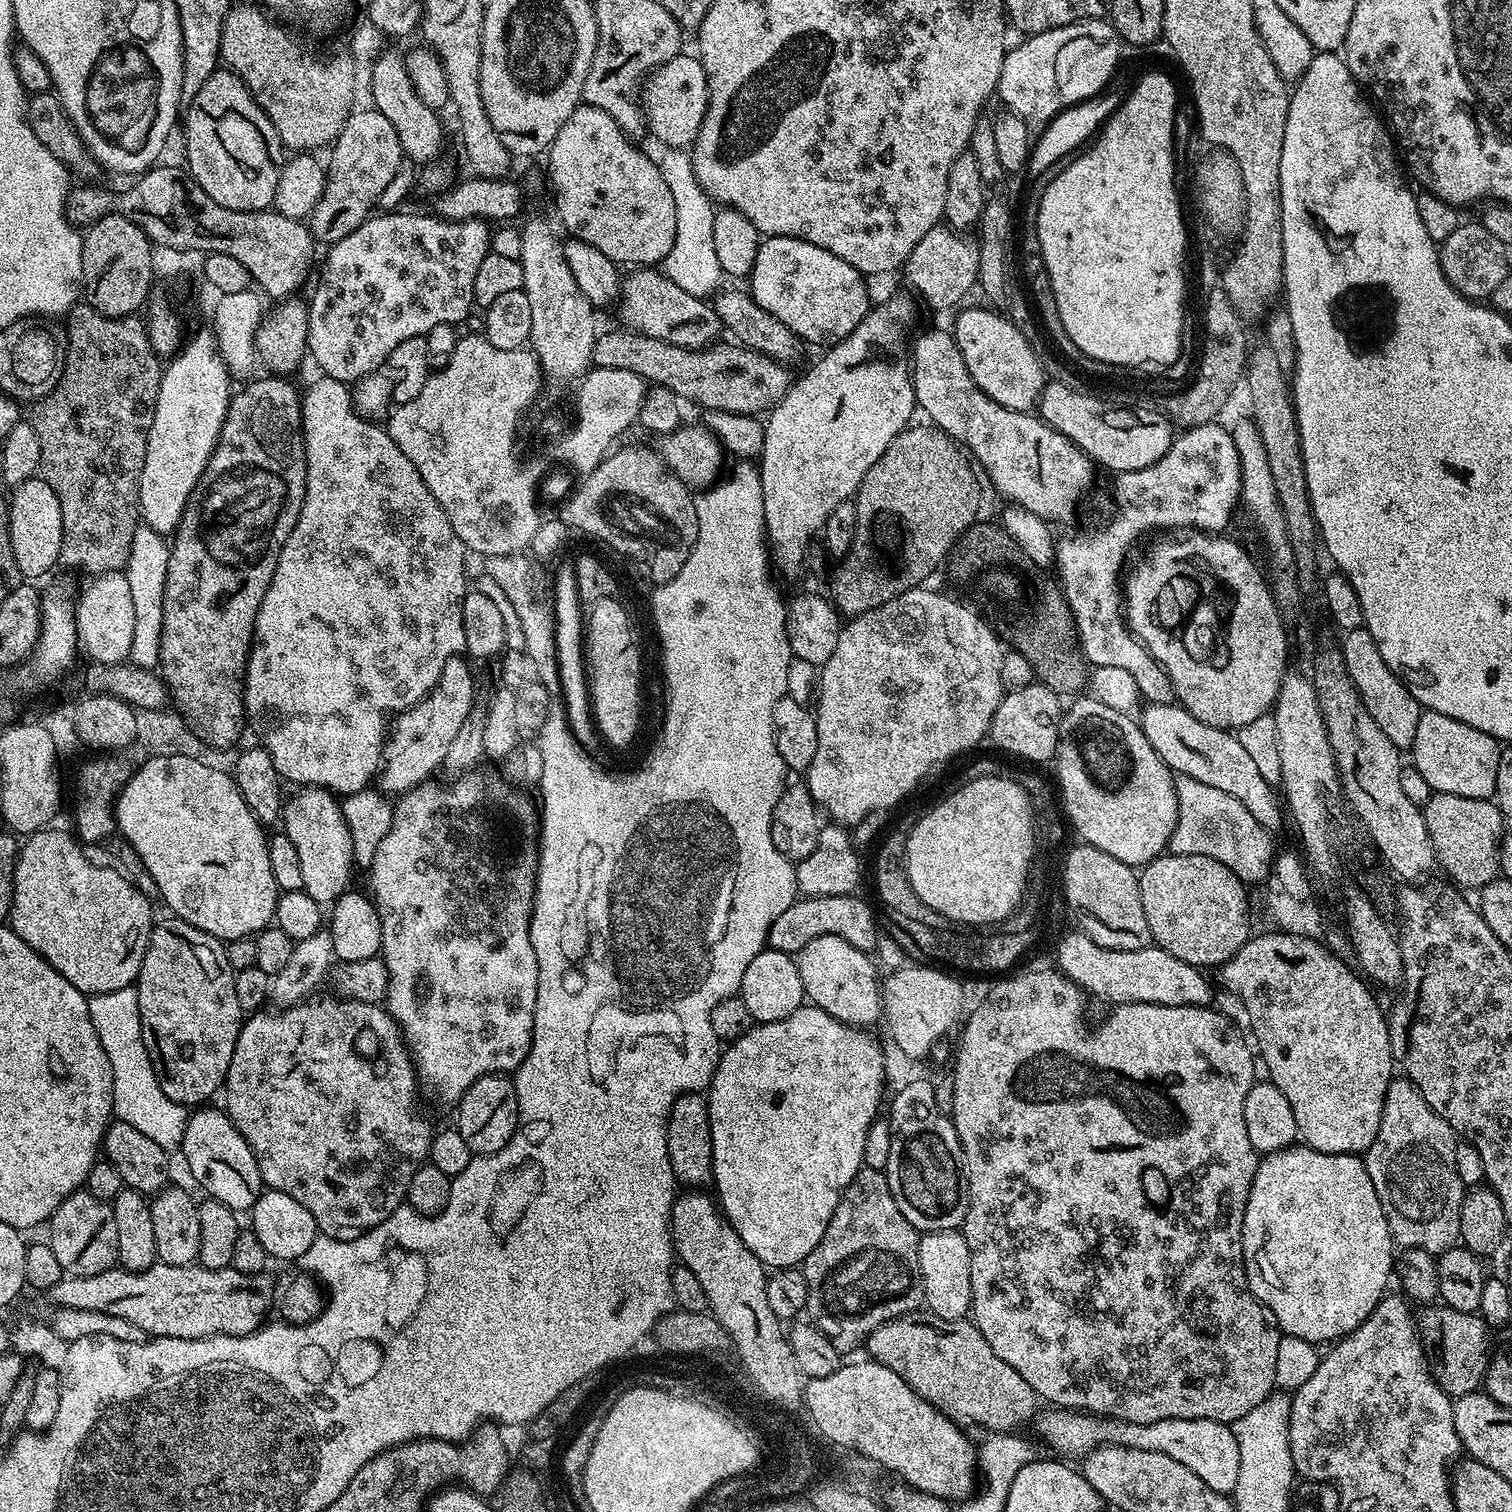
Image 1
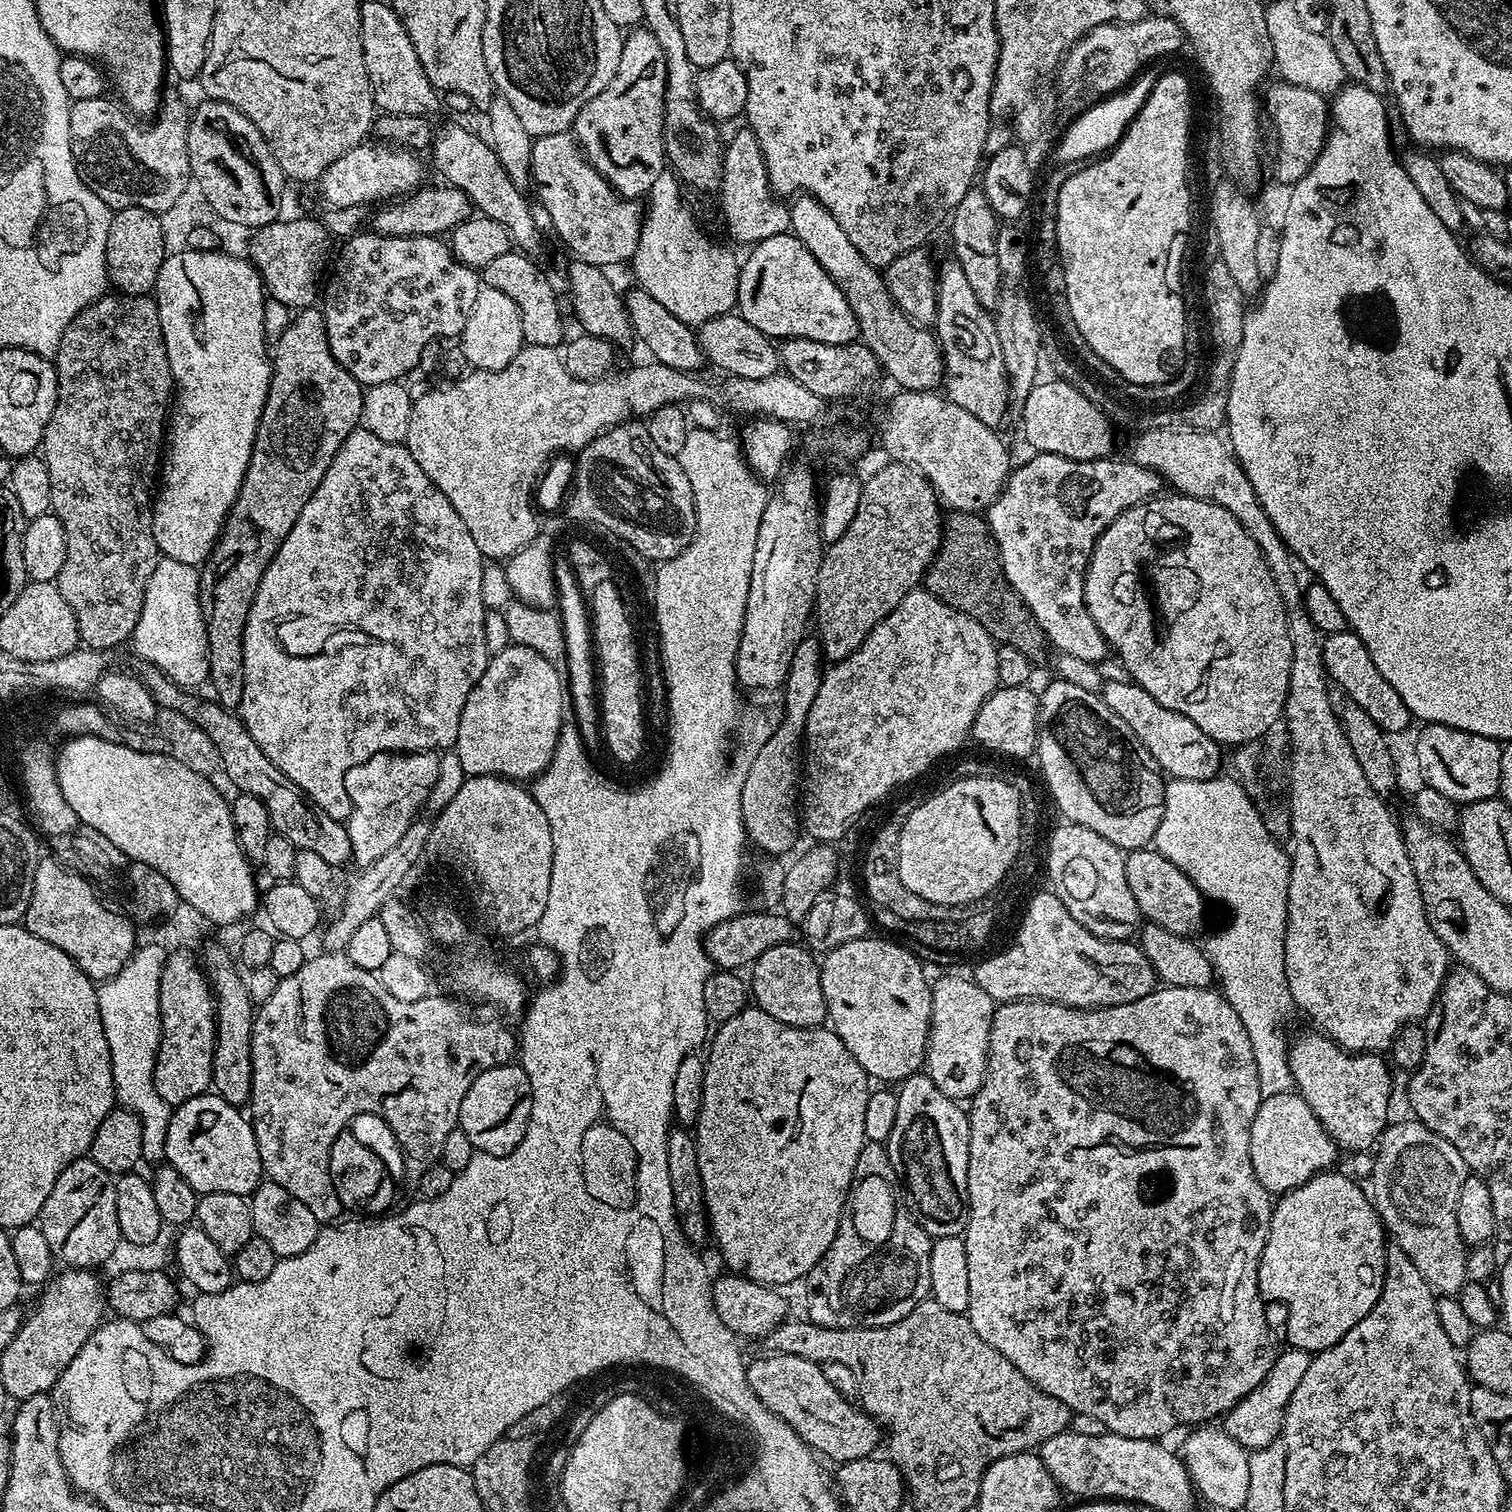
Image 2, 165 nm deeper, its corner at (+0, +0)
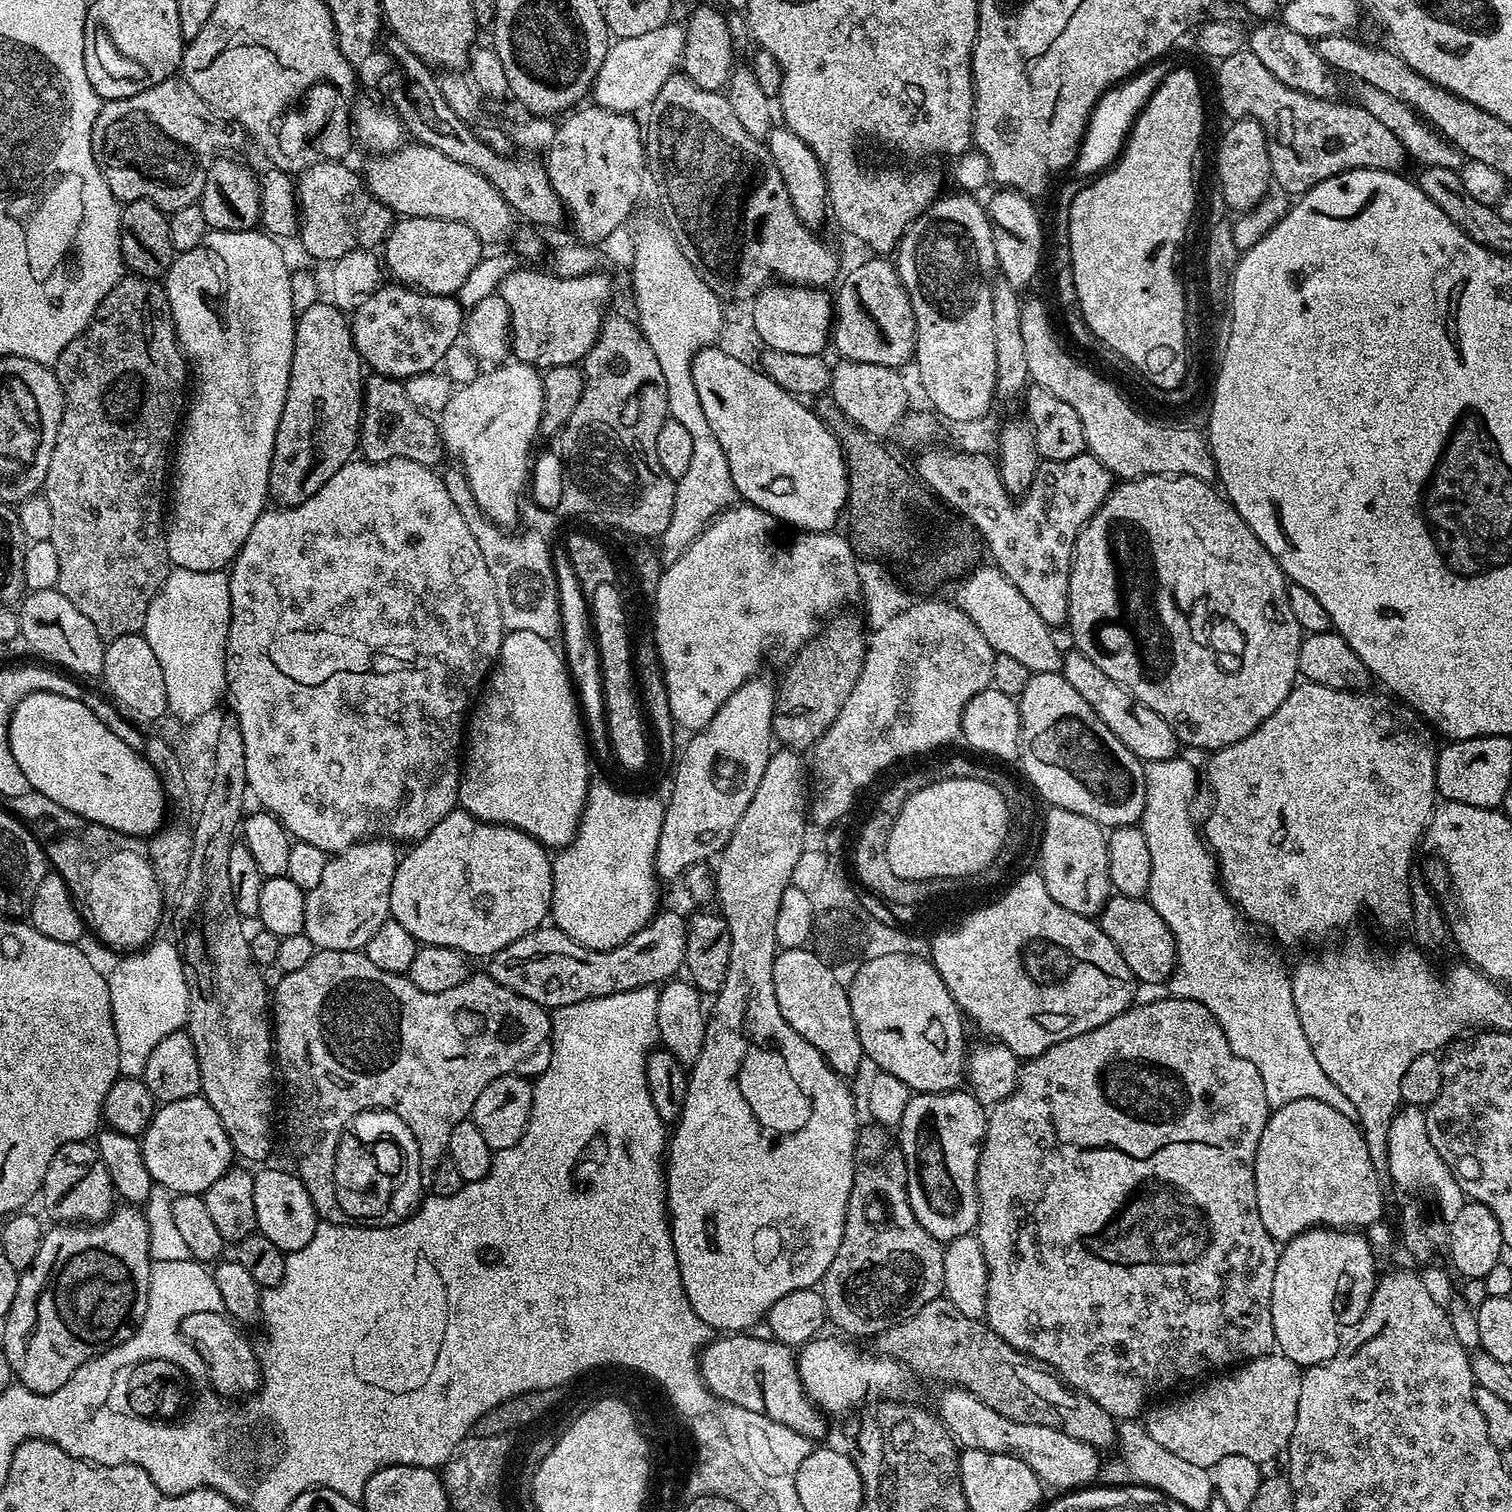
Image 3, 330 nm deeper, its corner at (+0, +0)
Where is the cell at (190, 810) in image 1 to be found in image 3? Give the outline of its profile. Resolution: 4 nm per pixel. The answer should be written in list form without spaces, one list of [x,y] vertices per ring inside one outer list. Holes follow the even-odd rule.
[[[30,693],[13,710],[8,740],[13,758],[26,774],[31,790],[41,792],[52,802],[82,816],[88,824],[101,824],[111,832],[139,838],[151,838],[166,824],[166,795],[150,762],[137,749],[122,742],[81,700],[56,693]]]

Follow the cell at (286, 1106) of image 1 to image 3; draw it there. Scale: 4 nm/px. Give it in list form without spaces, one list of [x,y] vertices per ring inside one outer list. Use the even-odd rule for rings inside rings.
[[[317,950],[314,958],[306,962],[306,966],[293,972],[285,972],[282,982],[278,982],[278,988],[270,996],[270,1020],[274,1025],[274,1060],[278,1065],[279,1075],[282,1077],[283,1095],[284,1092],[288,1095],[288,1140],[292,1143],[293,1154],[296,1155],[294,1171],[306,1186],[316,1207],[317,1217],[324,1222],[331,1221],[335,1217],[332,1215],[337,1215],[338,1212],[333,1184],[335,1150],[341,1136],[345,1134],[358,1113],[384,1109],[402,1118],[417,1140],[423,1167],[431,1170],[436,1167],[439,1160],[445,1159],[454,1126],[458,1126],[458,1122],[471,1117],[474,1102],[478,1102],[478,1094],[486,1090],[490,1081],[494,1078],[513,1075],[523,1064],[523,1075],[528,1078],[535,1077],[546,1070],[552,1057],[552,1018],[549,1009],[542,1007],[538,1002],[530,1002],[530,998],[522,998],[522,994],[514,994],[514,990],[506,990],[506,986],[498,986],[498,982],[494,982],[494,978],[486,974],[469,975],[467,980],[454,986],[454,990],[441,992],[418,990],[418,986],[414,986],[414,982],[410,982],[407,975],[378,970],[378,966],[374,966],[374,962],[370,962],[370,958],[364,955],[363,951]]]

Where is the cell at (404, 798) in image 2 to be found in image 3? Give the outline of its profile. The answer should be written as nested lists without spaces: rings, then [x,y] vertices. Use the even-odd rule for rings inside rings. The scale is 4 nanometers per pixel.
[[[365,839],[329,859],[318,886],[305,895],[303,933],[317,950],[359,952],[374,938],[382,922],[390,918],[390,886],[398,863],[398,851],[384,840]]]

